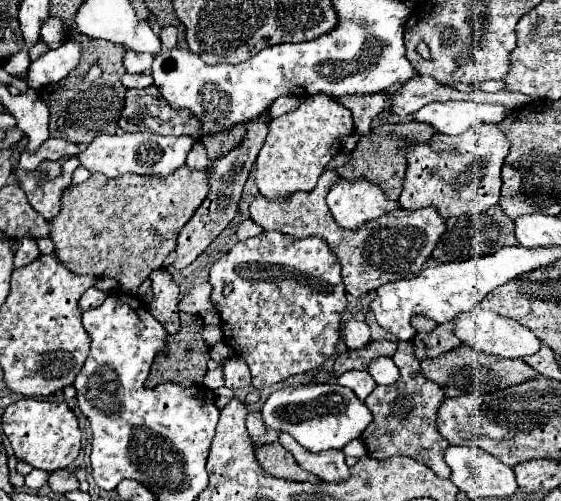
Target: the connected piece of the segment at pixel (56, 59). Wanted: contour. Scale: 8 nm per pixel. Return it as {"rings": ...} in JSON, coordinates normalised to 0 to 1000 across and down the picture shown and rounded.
{"rings":[[[116,82],[109,94],[84,102],[77,114],[59,122],[48,142],[48,170],[59,178],[102,166],[119,154],[141,126],[144,94],[134,82]]]}

